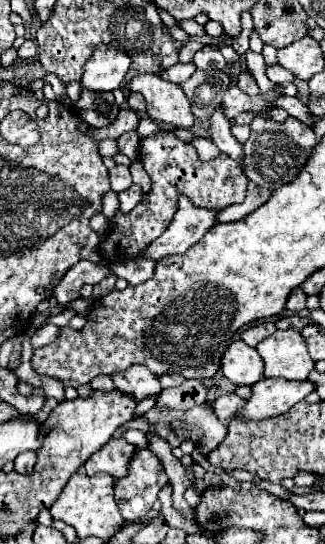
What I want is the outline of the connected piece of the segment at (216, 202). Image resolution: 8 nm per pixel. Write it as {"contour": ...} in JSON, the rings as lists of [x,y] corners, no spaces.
{"contour":[[[160,130],[158,134],[146,136],[140,140],[140,162],[144,164],[144,170],[152,178],[152,192],[142,198],[142,202],[130,212],[122,214],[118,212],[114,218],[114,228],[110,234],[106,234],[102,242],[102,254],[110,262],[118,260],[138,260],[142,250],[158,238],[168,224],[174,218],[174,212],[178,208],[178,196],[184,194],[190,198],[194,206],[210,208],[210,210],[222,210],[230,204],[242,202],[246,196],[248,178],[242,172],[240,164],[234,162],[230,156],[220,154],[216,160],[202,164],[198,160],[198,152],[192,144],[182,142],[178,136],[172,134],[172,130]]]}

